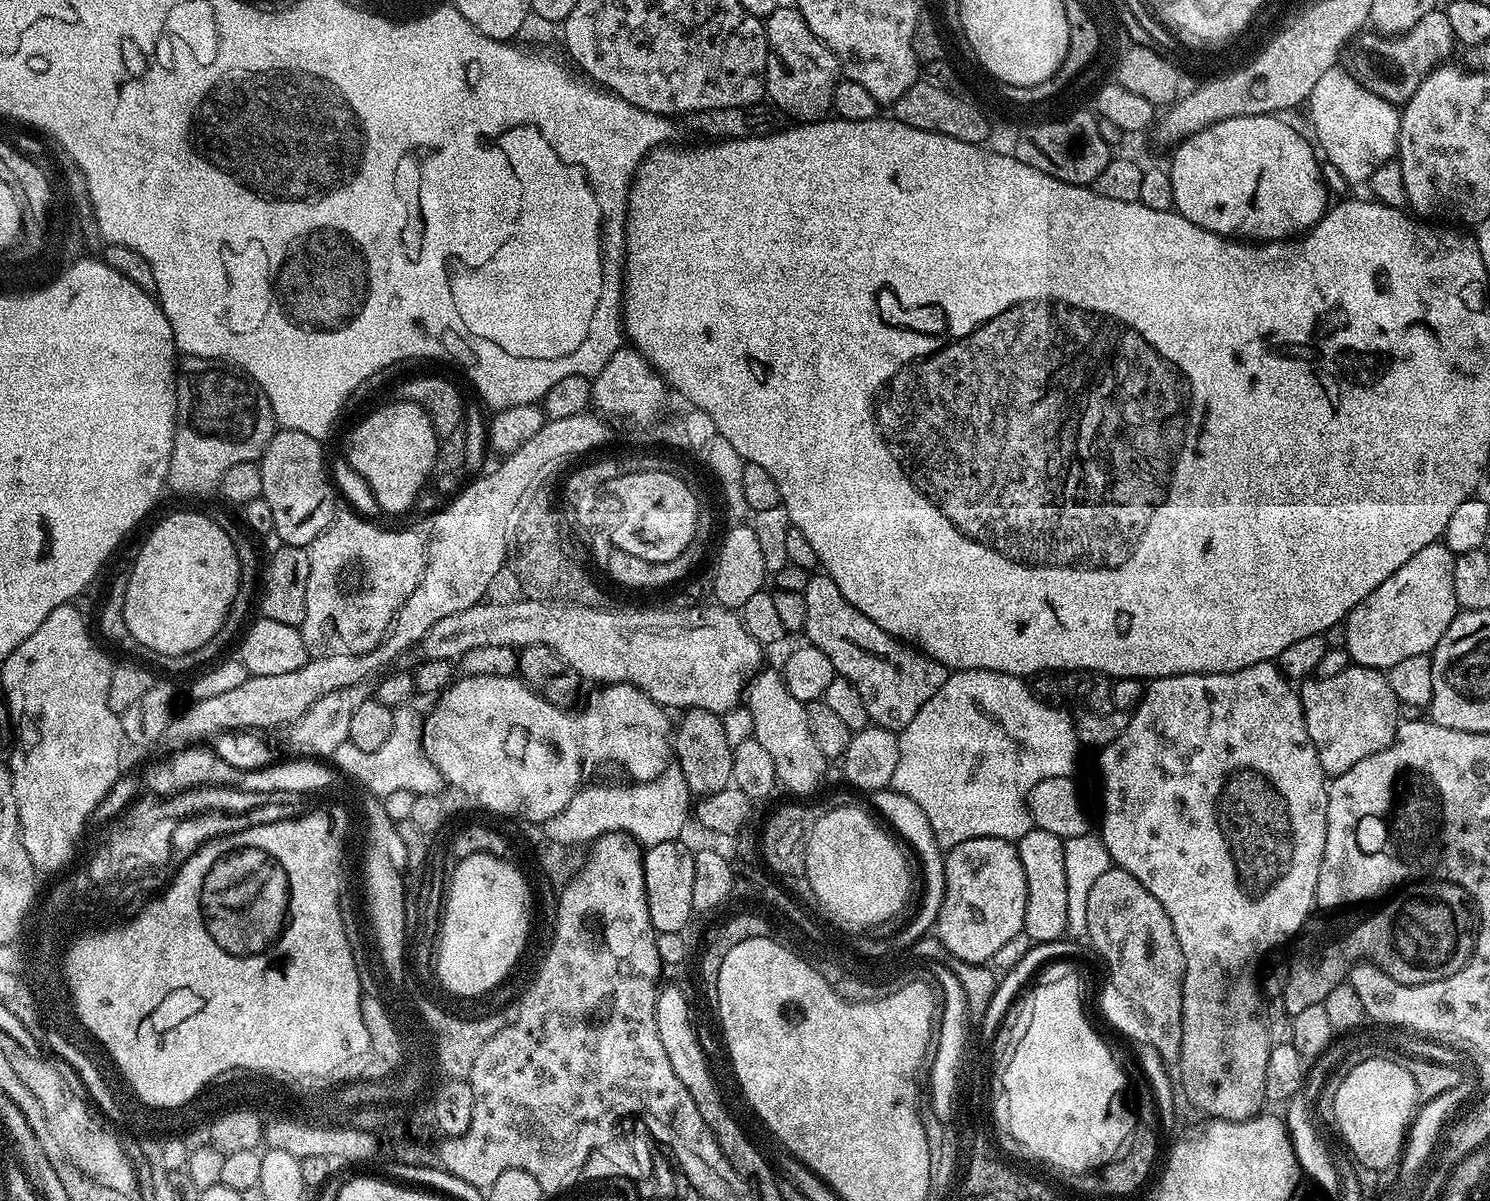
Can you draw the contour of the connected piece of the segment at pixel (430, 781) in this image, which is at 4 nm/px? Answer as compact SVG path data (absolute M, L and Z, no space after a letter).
M400 706L392 713L394 730L390 730L390 738L386 738L383 746L373 752L358 750L349 740L338 746L334 757L336 763L352 780L357 780L371 795L379 798L391 794L394 790L410 790L415 796L439 793L442 788L440 772L426 758L424 738L422 735L422 716L412 706Z

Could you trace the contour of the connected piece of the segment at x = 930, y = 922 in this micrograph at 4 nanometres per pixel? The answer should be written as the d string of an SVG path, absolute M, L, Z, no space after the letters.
M891 788L874 791L871 793L870 800L872 800L875 808L888 820L889 824L914 848L922 864L922 876L924 878L922 904L916 917L911 920L909 927L916 932L919 932L918 930L922 932L931 931L940 916L941 904L945 896L944 850L937 839L934 838L930 820L916 802Z

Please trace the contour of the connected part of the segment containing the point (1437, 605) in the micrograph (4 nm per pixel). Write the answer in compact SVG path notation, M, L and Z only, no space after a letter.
M1442 542L1418 550L1402 570L1398 570L1378 590L1374 590L1358 605L1347 618L1346 651L1353 665L1361 668L1387 670L1398 666L1398 662L1415 656L1427 656L1436 647L1437 642L1446 634L1450 622L1458 614L1458 605L1454 598L1454 562L1456 556Z

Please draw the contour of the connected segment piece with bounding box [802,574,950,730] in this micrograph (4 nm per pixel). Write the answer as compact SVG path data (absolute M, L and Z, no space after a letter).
M827 574L809 575L808 585L803 592L806 602L806 637L813 648L822 650L826 658L856 687L866 702L868 719L873 725L902 730L938 694L942 682L950 675L943 664L925 656L923 652L907 645L903 640L886 634L862 610L850 606L842 598L842 590Z

